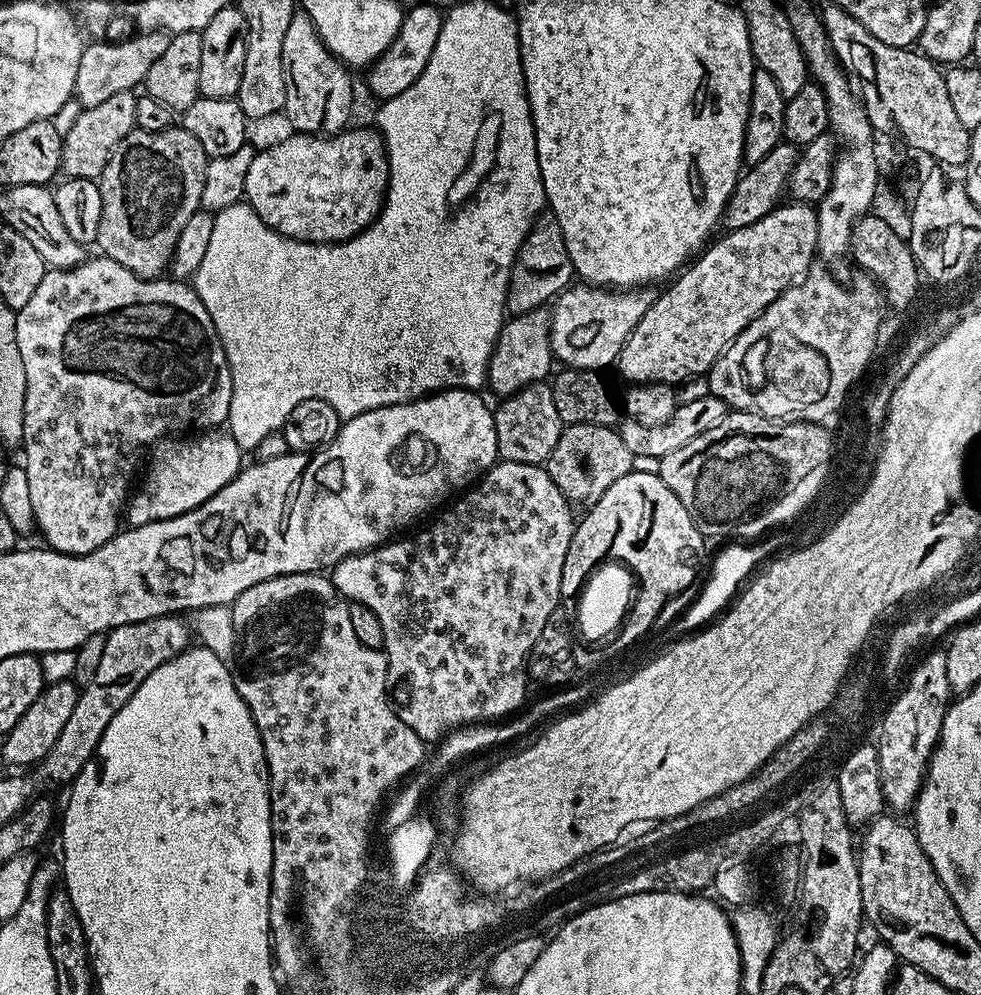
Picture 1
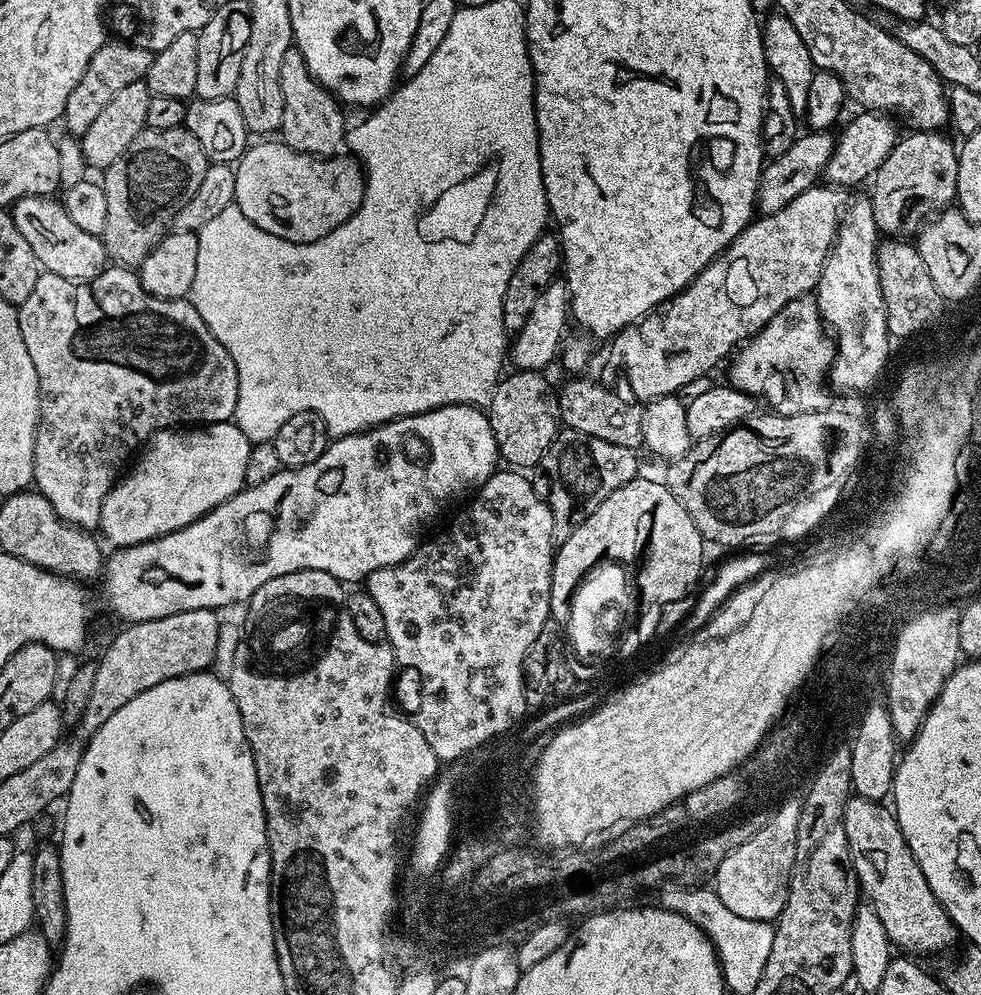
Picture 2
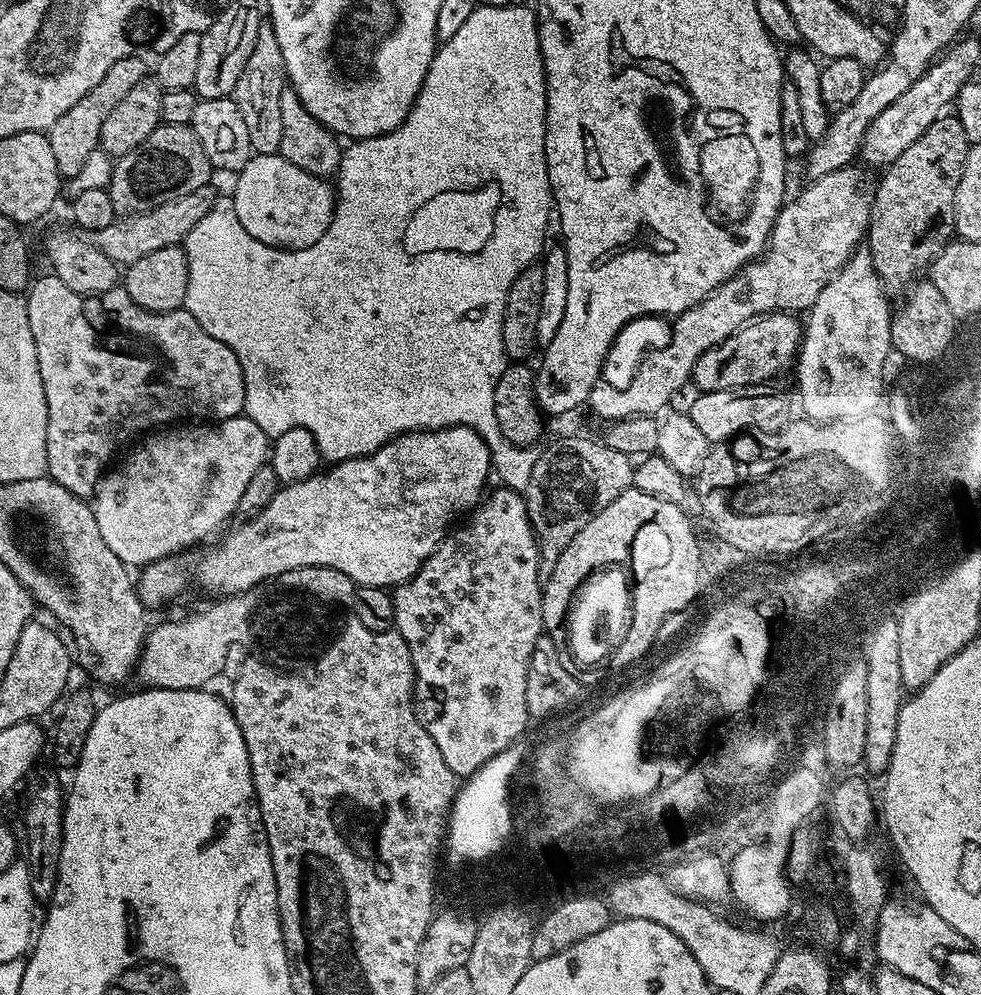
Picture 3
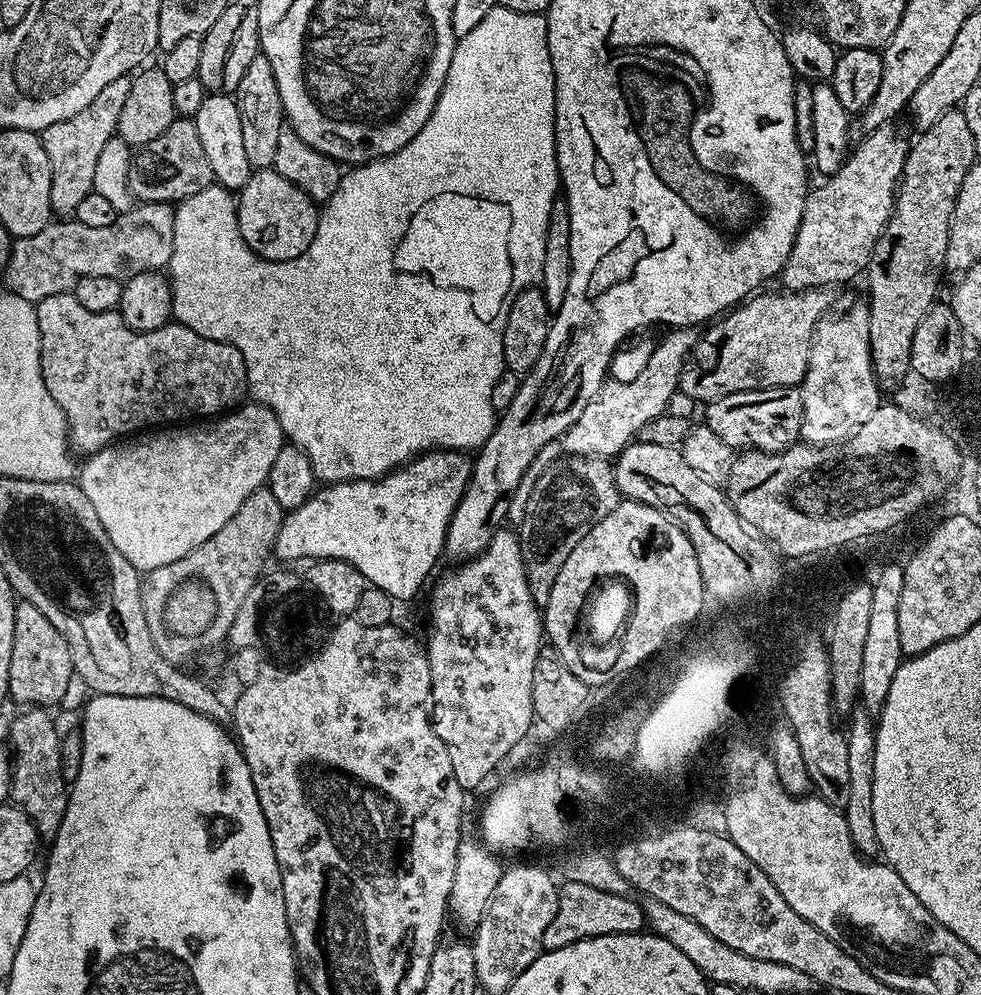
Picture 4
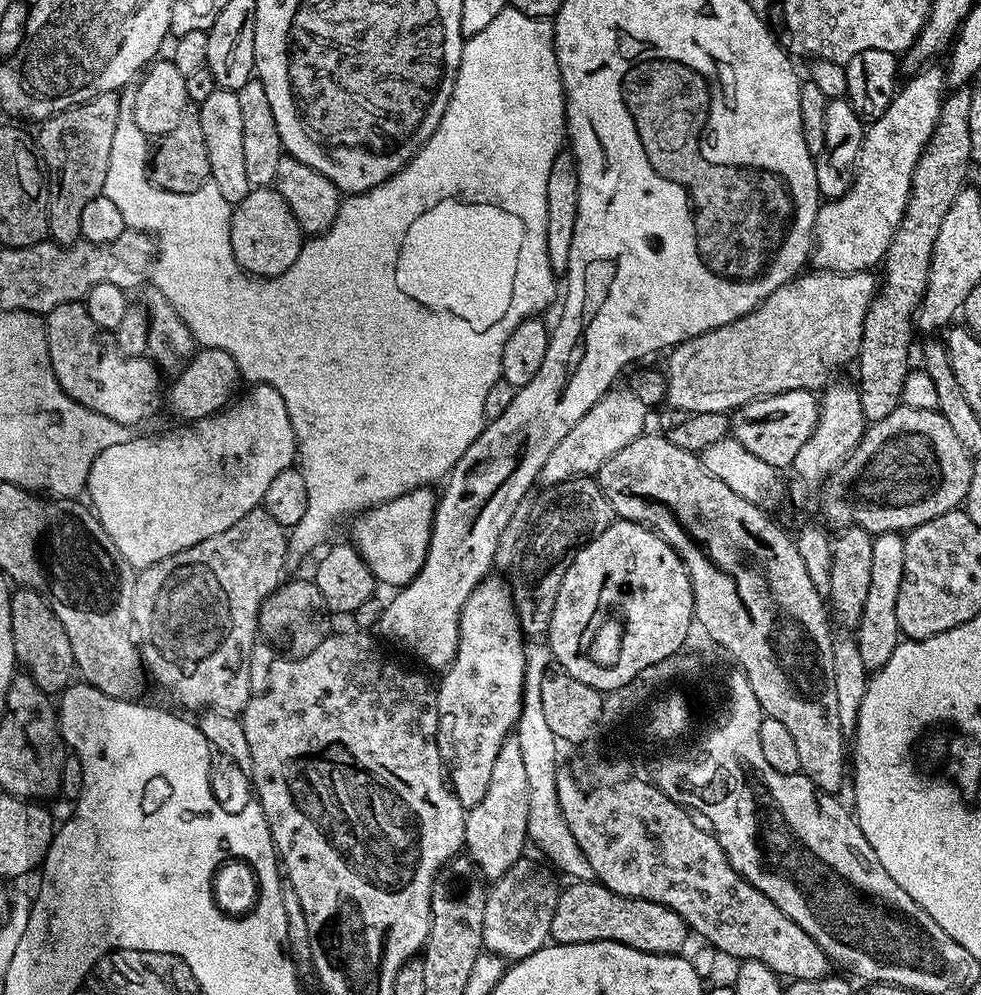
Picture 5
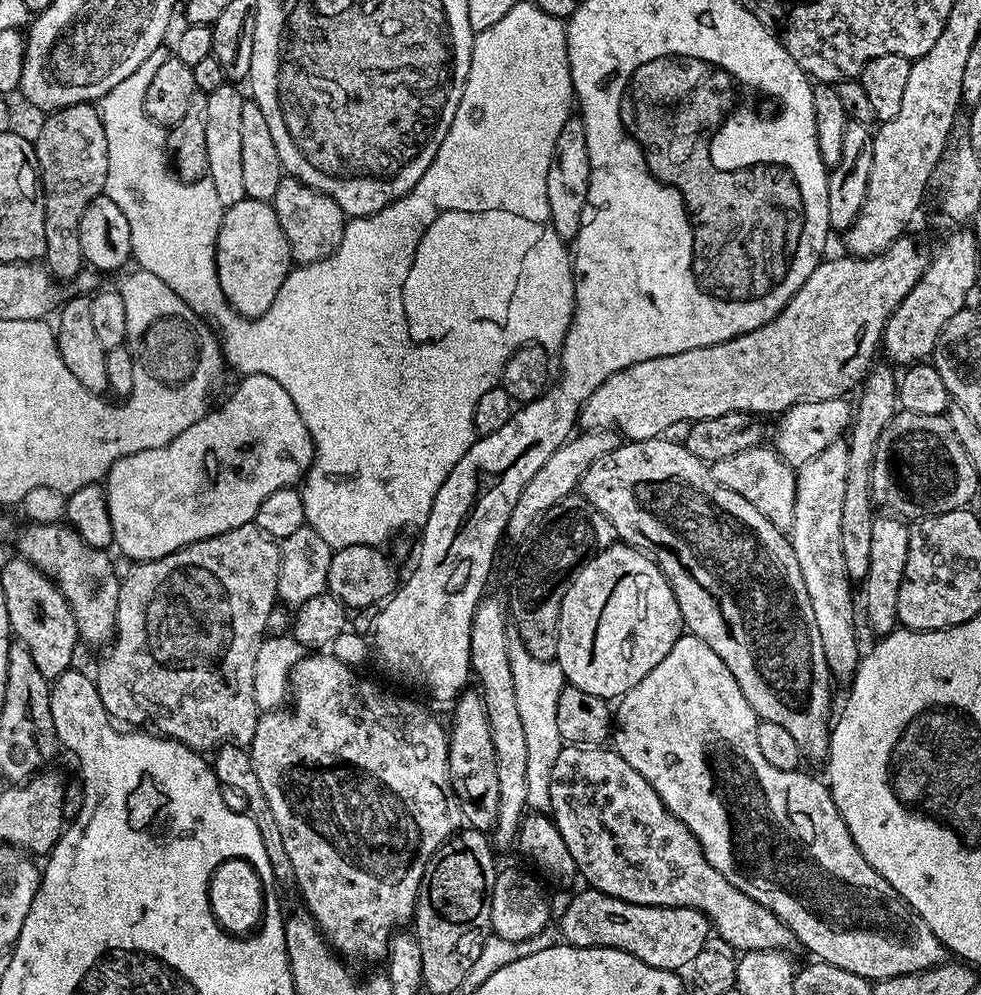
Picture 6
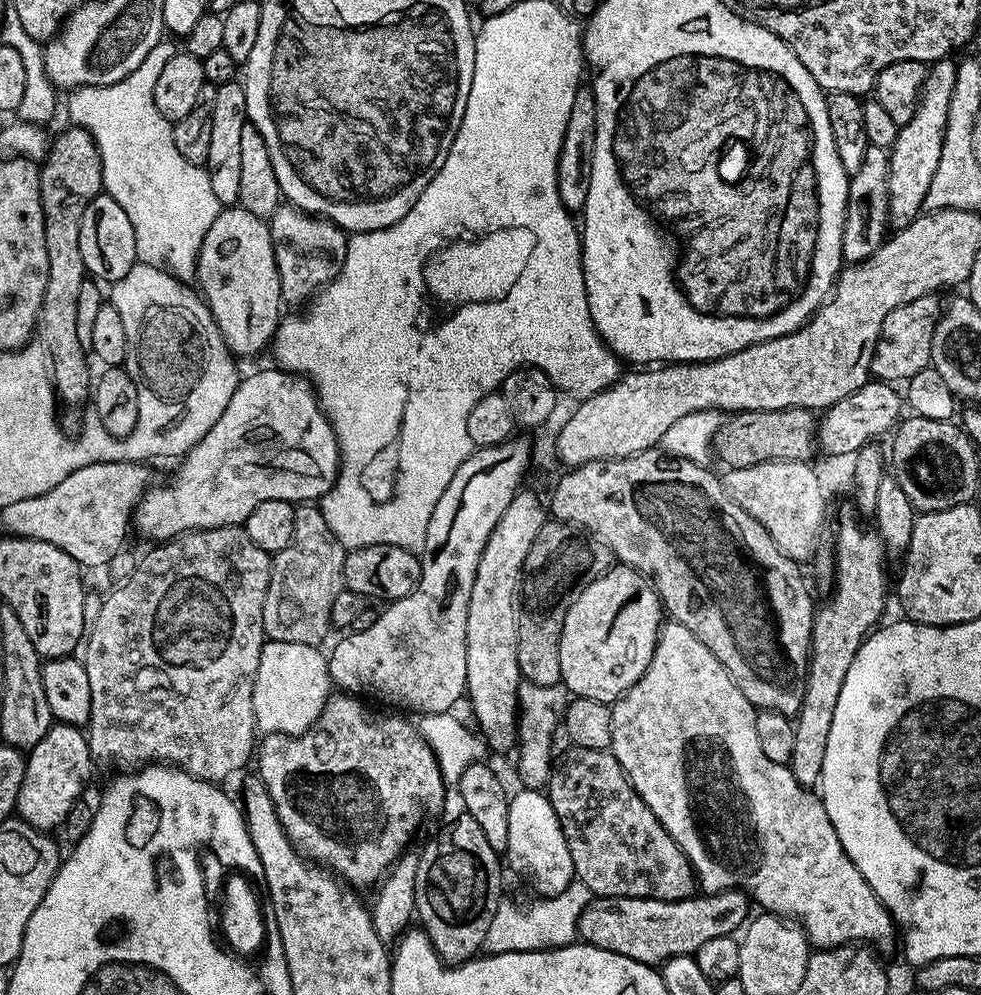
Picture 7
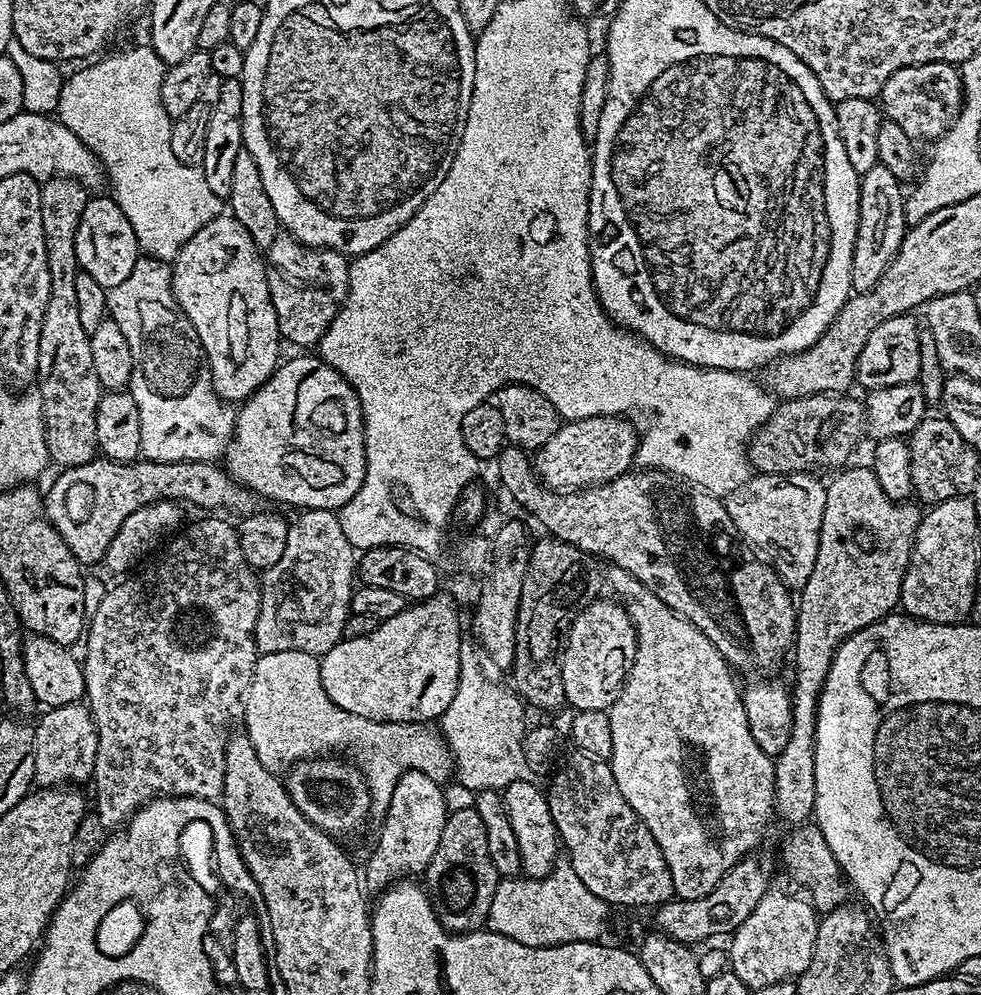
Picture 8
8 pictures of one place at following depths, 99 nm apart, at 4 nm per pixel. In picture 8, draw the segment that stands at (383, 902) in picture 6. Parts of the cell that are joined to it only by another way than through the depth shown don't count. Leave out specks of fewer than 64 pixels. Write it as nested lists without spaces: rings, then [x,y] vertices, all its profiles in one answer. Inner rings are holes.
[[[313,758],[302,760],[287,769],[286,787],[294,806],[314,826],[333,838],[352,836],[370,816],[372,799],[368,797],[368,783],[359,768],[351,762],[336,760],[340,758]]]

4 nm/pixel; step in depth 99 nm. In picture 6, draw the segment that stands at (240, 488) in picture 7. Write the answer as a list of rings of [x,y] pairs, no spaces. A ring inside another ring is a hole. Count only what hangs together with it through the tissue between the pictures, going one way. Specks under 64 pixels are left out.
[[[244,376],[241,381],[241,384],[229,394],[228,401],[221,408],[213,407],[205,412],[201,420],[194,422],[194,426],[190,426],[190,430],[182,430],[182,434],[178,434],[174,442],[166,446],[158,446],[154,450],[138,450],[138,454],[118,458],[112,469],[108,471],[103,490],[105,498],[108,499],[112,538],[115,547],[120,547],[121,554],[129,556],[132,562],[157,560],[166,554],[174,554],[180,548],[190,546],[195,540],[205,540],[222,534],[226,530],[234,530],[243,524],[251,524],[258,514],[258,506],[262,506],[262,502],[270,498],[274,490],[299,485],[308,475],[308,470],[312,467],[312,459],[316,457],[316,447],[312,444],[312,435],[308,433],[302,422],[302,414],[298,414],[290,394],[286,394],[286,390],[282,390],[282,386],[278,386],[278,382],[274,382],[274,378],[269,376]]]

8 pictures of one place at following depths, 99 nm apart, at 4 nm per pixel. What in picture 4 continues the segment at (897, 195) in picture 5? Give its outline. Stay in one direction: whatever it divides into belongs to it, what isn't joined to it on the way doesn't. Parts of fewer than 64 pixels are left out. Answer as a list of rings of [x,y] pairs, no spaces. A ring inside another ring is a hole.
[[[885,126],[867,133],[860,145],[849,151],[848,159],[833,176],[811,189],[804,200],[804,213],[790,258],[784,263],[783,287],[789,292],[806,292],[809,288],[827,289],[827,284],[844,284],[863,273],[870,262],[870,254],[884,232],[896,205],[896,189],[904,163],[908,157],[909,141],[900,137],[896,126]]]

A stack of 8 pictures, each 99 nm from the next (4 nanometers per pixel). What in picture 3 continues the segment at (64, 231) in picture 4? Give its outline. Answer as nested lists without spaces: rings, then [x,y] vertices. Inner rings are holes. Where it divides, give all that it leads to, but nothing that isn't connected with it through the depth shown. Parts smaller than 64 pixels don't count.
[[[215,187],[199,188],[194,194],[186,194],[174,202],[162,202],[162,206],[154,206],[154,210],[146,210],[137,216],[117,218],[106,230],[95,233],[94,243],[118,266],[127,266],[138,262],[138,258],[146,258],[154,250],[162,250],[166,246],[177,246],[187,238],[190,230],[206,216],[212,204],[218,198]]]

